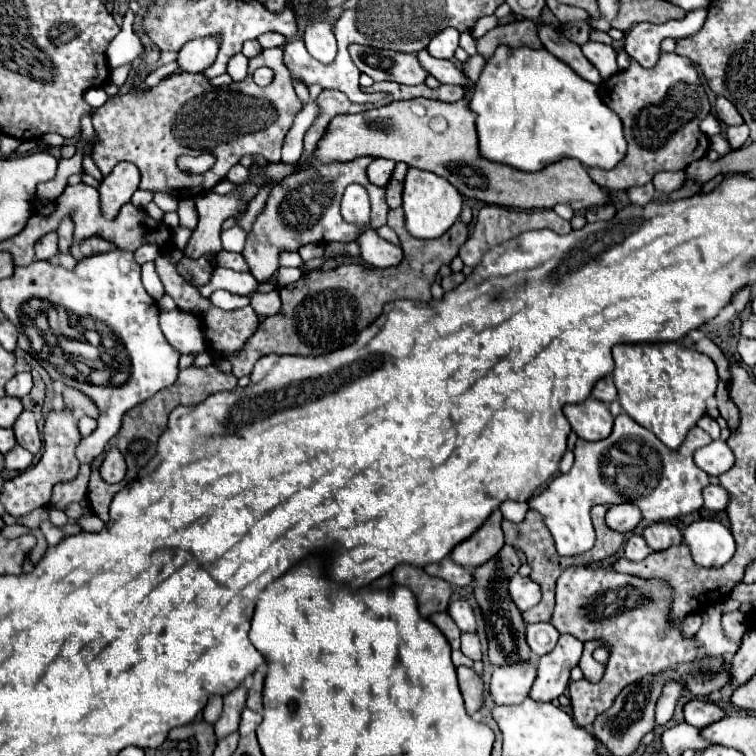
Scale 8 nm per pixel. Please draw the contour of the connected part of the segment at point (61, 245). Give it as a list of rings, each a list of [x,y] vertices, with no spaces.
[[[66,217],[60,227],[58,227],[58,249],[60,253],[68,253],[70,245],[72,245],[72,231],[74,231],[74,225],[72,225],[72,219]]]

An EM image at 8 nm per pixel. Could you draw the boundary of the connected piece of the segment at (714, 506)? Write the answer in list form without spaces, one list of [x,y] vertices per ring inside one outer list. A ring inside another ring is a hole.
[[[708,485],[702,489],[704,507],[710,511],[722,511],[728,503],[728,493],[720,485]]]

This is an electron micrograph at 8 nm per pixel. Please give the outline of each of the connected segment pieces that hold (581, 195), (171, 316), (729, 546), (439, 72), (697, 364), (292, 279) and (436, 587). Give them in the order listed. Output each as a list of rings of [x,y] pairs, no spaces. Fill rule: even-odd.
[[[420,97],[410,101],[392,101],[358,115],[338,115],[328,125],[328,131],[318,143],[314,155],[322,163],[352,161],[362,155],[402,161],[410,167],[426,169],[448,179],[464,197],[516,209],[552,209],[554,205],[564,203],[574,211],[580,211],[610,203],[610,195],[590,179],[586,167],[578,159],[560,159],[536,173],[518,171],[514,167],[482,159],[478,153],[474,113],[468,109],[466,99],[442,103]]]
[[[180,309],[160,313],[160,327],[168,343],[182,355],[198,355],[206,349],[200,319],[192,313],[184,313]]]
[[[714,519],[690,523],[682,531],[682,535],[698,567],[722,567],[732,559],[736,551],[736,543],[730,529]]]
[[[426,49],[418,51],[416,57],[418,57],[418,61],[422,63],[422,67],[424,67],[432,77],[436,77],[440,83],[462,85],[462,87],[466,87],[466,89],[472,85],[472,81],[466,81],[464,75],[462,75],[462,71],[452,65],[452,61],[434,59],[434,57],[430,57],[430,53],[428,53]]]
[[[678,343],[616,345],[612,357],[616,363],[614,381],[610,375],[600,379],[592,389],[592,397],[602,403],[612,403],[618,397],[622,409],[634,421],[650,429],[666,447],[678,449],[688,431],[706,413],[706,399],[716,393],[718,373],[714,361],[696,349],[686,349]]]
[[[280,266],[276,273],[278,290],[286,285],[295,283],[302,274],[303,273],[299,268]]]
[[[398,565],[392,571],[392,581],[394,585],[408,587],[414,593],[422,617],[430,617],[434,613],[446,611],[450,603],[452,587],[442,579],[426,575],[424,569],[412,565]]]

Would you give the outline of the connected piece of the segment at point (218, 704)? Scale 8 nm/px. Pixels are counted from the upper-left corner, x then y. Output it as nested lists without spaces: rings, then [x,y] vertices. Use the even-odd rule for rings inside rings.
[[[214,695],[208,699],[208,705],[204,707],[204,719],[206,723],[216,723],[222,715],[222,697]]]

